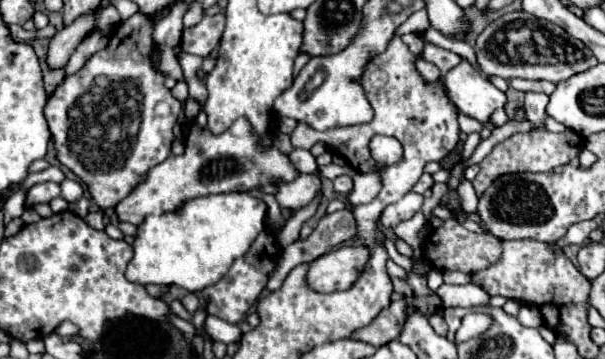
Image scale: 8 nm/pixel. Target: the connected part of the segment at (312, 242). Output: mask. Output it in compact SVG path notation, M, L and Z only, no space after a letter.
M349 210L325 214L311 236L307 236L305 240L299 238L281 250L277 268L267 282L267 290L277 290L295 266L303 262L311 264L313 260L347 240L357 242L357 226L353 222L353 214Z

